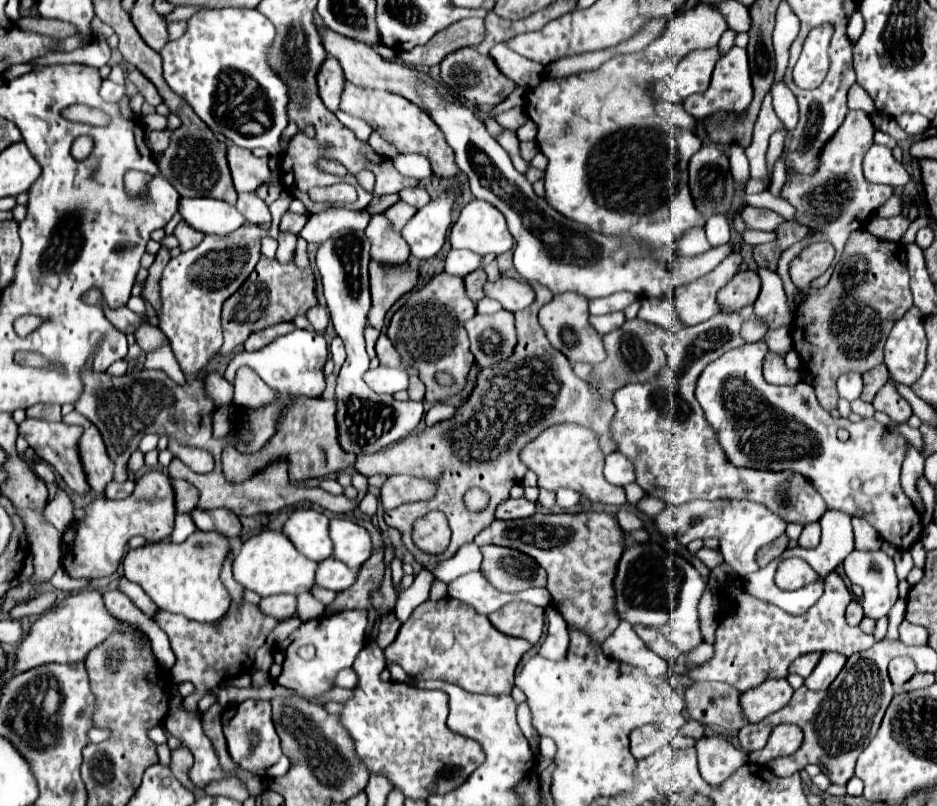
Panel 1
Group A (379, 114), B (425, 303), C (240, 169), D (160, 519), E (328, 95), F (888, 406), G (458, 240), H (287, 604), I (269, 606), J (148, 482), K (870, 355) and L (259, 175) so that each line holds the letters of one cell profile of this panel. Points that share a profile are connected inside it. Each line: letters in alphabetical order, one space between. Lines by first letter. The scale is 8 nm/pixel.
A
B
C L
D J
E
F
G
H I
K

